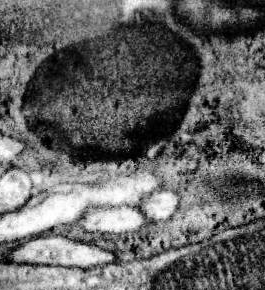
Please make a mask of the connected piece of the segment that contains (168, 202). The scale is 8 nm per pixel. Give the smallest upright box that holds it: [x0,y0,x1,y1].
[138,190,178,222]

